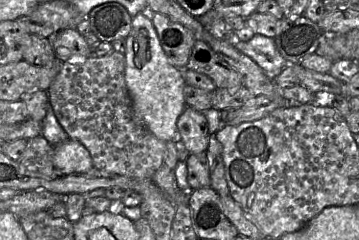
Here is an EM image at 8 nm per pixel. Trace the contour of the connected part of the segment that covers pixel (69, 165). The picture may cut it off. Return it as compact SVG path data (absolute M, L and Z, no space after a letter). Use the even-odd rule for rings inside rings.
M70 138L53 147L53 164L57 170L76 173L86 173L94 167L87 148Z

